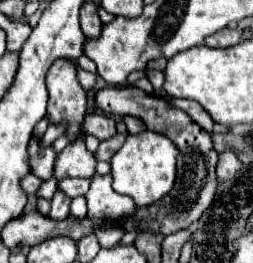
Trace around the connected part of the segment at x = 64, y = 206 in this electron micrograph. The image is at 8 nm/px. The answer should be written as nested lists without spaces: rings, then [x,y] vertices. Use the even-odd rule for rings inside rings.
[[[57,189],[53,199],[51,199],[51,213],[49,213],[49,217],[65,219],[69,215],[69,203],[71,203],[71,197],[65,197],[65,193],[61,193]]]

